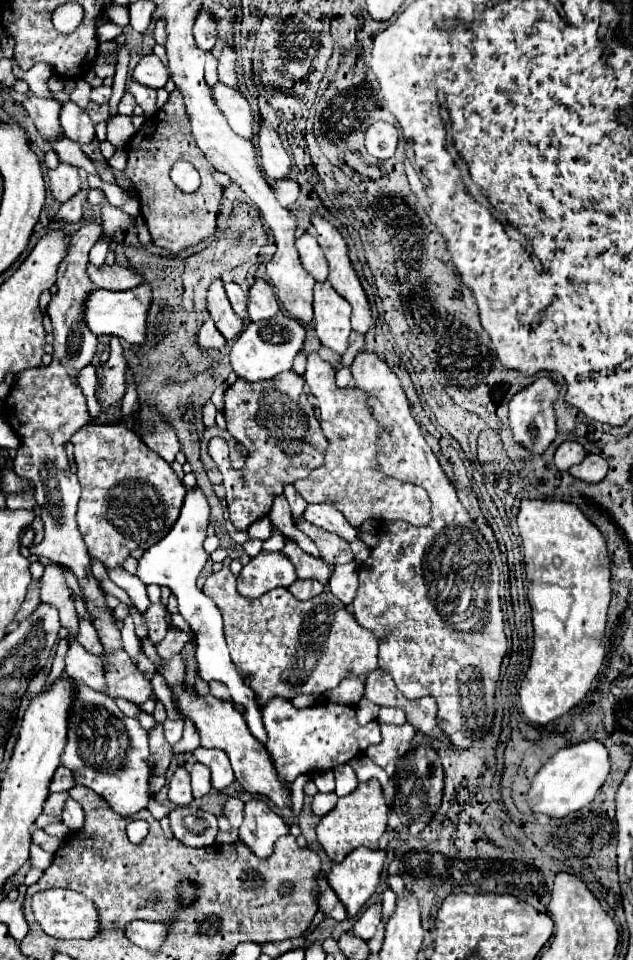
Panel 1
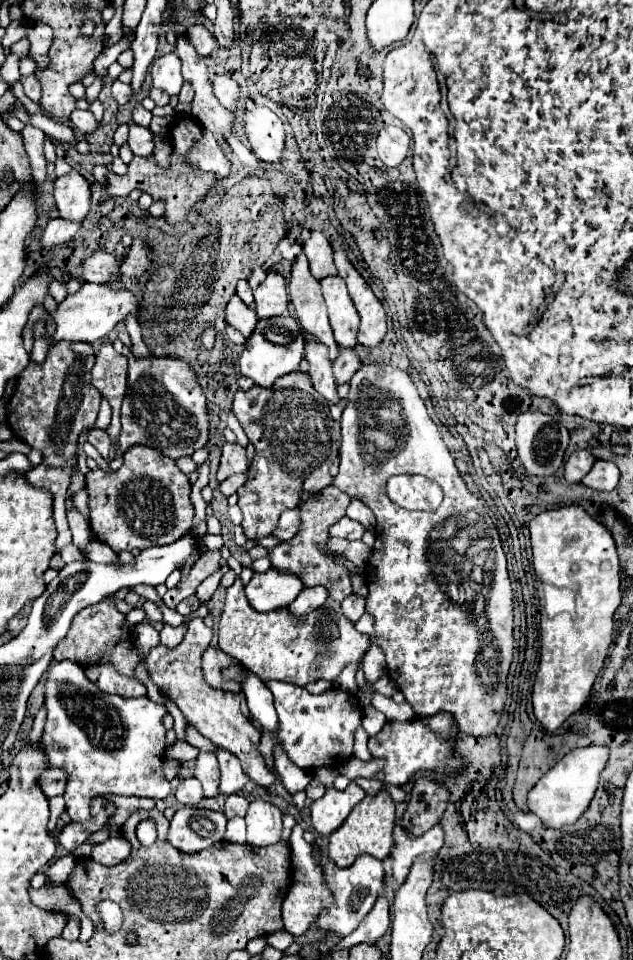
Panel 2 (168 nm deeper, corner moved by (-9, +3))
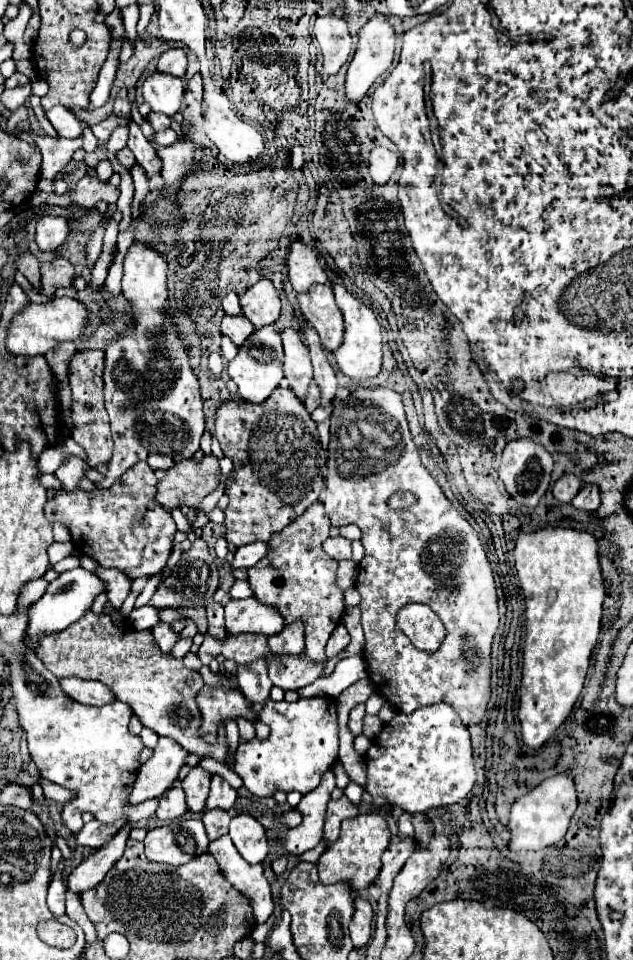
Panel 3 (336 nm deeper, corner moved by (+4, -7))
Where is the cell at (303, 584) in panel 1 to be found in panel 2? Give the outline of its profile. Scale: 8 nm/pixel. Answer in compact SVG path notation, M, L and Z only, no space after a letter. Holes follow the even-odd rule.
M323 586L305 588L297 596L297 600L289 606L289 610L295 618L301 618L301 616L307 616L309 612L313 612L315 608L321 608L325 604L325 600L327 600L327 590Z

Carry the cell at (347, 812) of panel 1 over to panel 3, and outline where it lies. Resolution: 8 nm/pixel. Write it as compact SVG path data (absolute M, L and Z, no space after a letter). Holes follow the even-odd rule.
M362 812L350 820L342 822L342 830L336 842L332 842L318 860L318 876L324 884L348 882L354 890L366 888L372 884L380 872L380 858L386 846L390 844L390 830L384 816L372 812Z

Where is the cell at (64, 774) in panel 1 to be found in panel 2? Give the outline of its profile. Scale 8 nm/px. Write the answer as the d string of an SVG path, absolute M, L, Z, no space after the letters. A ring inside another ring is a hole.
M49 768L47 772L43 772L43 776L39 776L39 786L43 788L43 794L47 798L63 794L65 792L65 784L67 784L65 772L59 770L59 768Z

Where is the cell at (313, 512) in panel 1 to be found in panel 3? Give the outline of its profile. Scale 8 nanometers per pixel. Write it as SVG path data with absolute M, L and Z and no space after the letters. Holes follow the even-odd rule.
M336 536L336 538L328 538L324 542L324 550L328 552L328 556L336 558L336 560L346 560L352 556L352 550L350 550L350 540L348 538L342 538L342 536Z

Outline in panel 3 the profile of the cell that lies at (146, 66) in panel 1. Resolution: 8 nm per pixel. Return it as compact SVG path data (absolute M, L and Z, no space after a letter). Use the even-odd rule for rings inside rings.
M152 72L144 84L142 84L142 98L154 112L162 112L166 116L172 116L178 112L182 96L184 96L184 80L174 78L166 72Z

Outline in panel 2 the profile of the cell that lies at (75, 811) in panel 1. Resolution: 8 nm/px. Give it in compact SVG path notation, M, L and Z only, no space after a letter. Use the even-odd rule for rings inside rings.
M69 660L51 662L51 668L45 672L45 732L43 746L47 760L53 768L67 772L67 814L73 822L87 822L91 818L89 804L95 796L137 796L165 800L171 792L171 784L163 778L163 752L165 752L165 726L163 716L167 714L165 706L153 704L147 696L123 698L117 694L101 692L85 676L79 664Z

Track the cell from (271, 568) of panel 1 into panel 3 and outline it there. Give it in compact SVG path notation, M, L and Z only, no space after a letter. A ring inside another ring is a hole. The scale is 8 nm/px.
M254 596L244 600L230 600L226 604L226 630L230 634L262 632L266 636L282 630L284 618L276 606L258 602Z

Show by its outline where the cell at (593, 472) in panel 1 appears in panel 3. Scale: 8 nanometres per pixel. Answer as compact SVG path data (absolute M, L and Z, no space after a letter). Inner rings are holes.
M586 484L580 488L580 492L574 496L572 506L586 510L586 512L594 512L600 506L600 490L596 484Z

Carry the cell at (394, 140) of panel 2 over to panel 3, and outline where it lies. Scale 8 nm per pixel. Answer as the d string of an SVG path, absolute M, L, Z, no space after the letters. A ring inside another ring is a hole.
M378 146L378 148L374 148L374 150L370 152L368 164L370 164L370 176L374 178L374 182L384 184L384 182L390 180L392 172L396 170L396 166L398 166L398 156L396 156L392 150Z

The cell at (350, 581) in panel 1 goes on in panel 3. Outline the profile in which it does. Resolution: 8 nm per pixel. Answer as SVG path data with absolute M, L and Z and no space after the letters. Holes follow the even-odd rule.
M338 624L338 626L334 628L328 644L326 644L326 656L328 656L328 658L334 658L336 654L340 654L340 652L348 646L348 642L350 642L350 636L348 636L346 626L344 626L344 624Z

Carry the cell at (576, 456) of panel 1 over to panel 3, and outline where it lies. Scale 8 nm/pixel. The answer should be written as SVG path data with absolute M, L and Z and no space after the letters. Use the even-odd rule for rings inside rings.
M564 474L562 478L558 478L552 486L552 494L558 502L570 502L574 498L574 494L578 494L582 482L578 476L574 474Z

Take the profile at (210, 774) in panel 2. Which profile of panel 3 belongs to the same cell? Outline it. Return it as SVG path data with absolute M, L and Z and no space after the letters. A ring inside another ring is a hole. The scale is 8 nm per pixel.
M200 766L192 768L190 774L182 780L182 790L186 792L186 802L190 812L202 812L204 802L208 798L208 786L210 786L210 774L202 770Z

